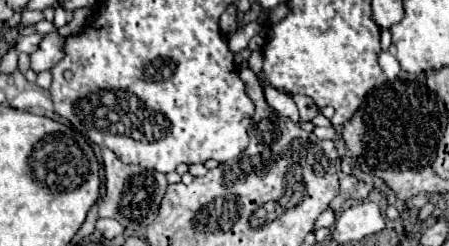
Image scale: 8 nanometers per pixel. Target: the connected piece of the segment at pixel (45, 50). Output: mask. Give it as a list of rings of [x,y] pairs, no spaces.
[[[57,31],[45,35],[39,49],[35,53],[31,53],[31,69],[37,73],[45,71],[45,69],[53,69],[53,65],[57,65],[57,61],[61,61],[61,57],[65,57],[63,43],[65,43],[65,39]]]

